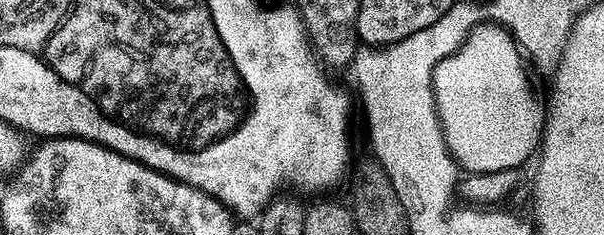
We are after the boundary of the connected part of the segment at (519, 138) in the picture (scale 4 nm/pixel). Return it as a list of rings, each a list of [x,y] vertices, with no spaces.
[[[494,24],[476,26],[461,48],[445,56],[435,69],[435,107],[443,138],[464,171],[482,174],[523,168],[527,157],[540,149],[545,106],[535,99],[526,69],[511,33]]]

